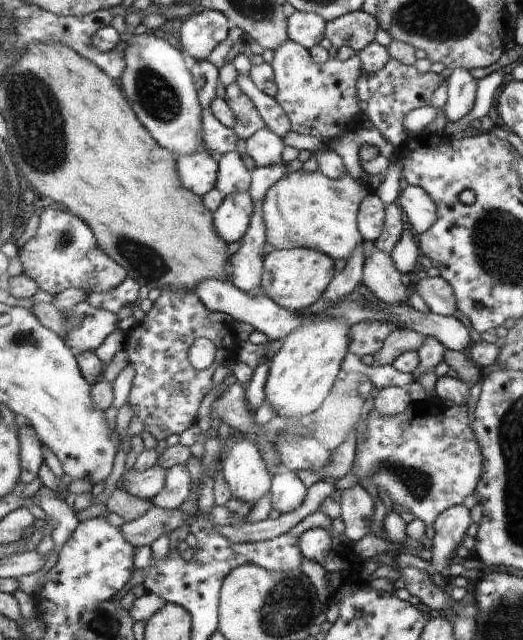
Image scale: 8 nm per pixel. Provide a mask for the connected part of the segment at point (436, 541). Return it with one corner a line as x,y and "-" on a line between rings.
455,505
444,510
432,524
435,534
432,539
432,547
430,548
431,553
428,556
430,565
426,571
434,578
434,581
439,578
439,576
447,574
447,567
456,561
455,552
466,537
467,528
469,528
472,523
471,513
469,512
470,510
464,505

